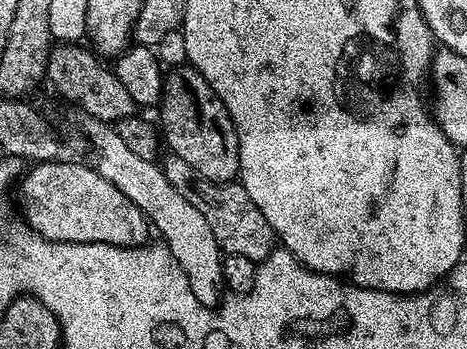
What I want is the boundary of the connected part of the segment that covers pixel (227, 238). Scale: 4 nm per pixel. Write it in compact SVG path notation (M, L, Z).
M173 155L167 158L164 161L164 172L168 183L172 183L172 187L176 187L176 191L180 191L180 195L184 195L184 199L195 205L204 219L208 219L208 227L212 227L212 235L216 235L216 243L222 248L223 254L244 255L255 263L265 261L266 256L276 248L274 229L260 213L260 207L248 199L248 191L244 191L241 183L200 179L198 172L184 163L184 159Z

